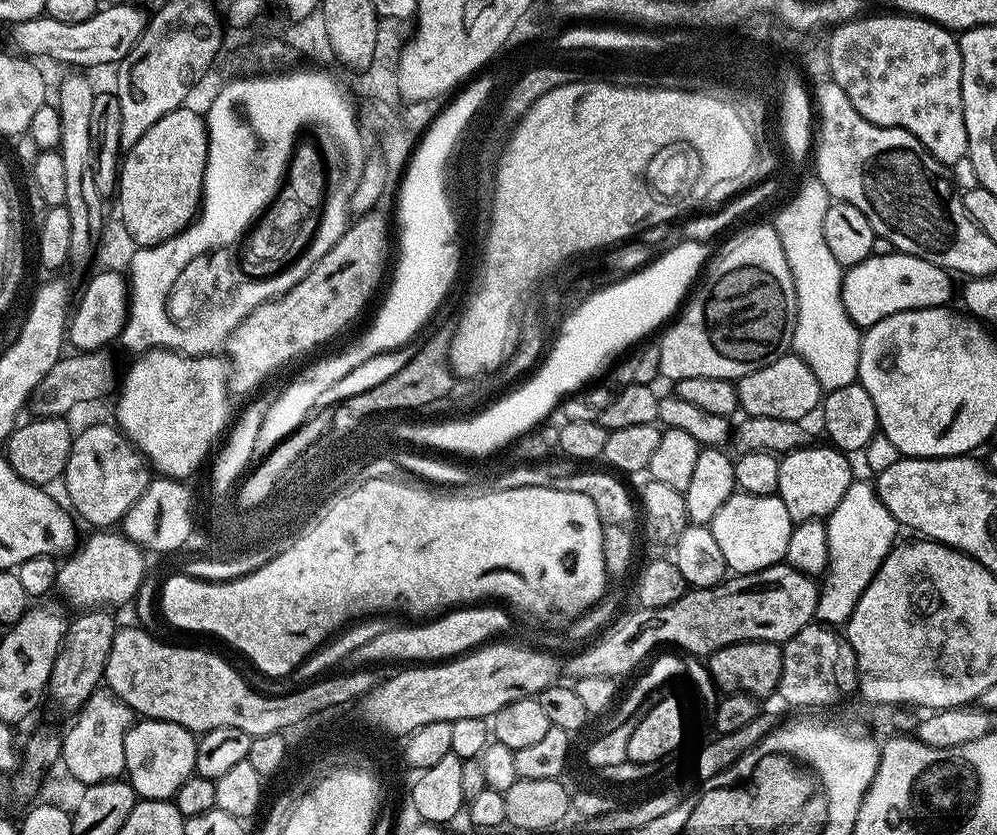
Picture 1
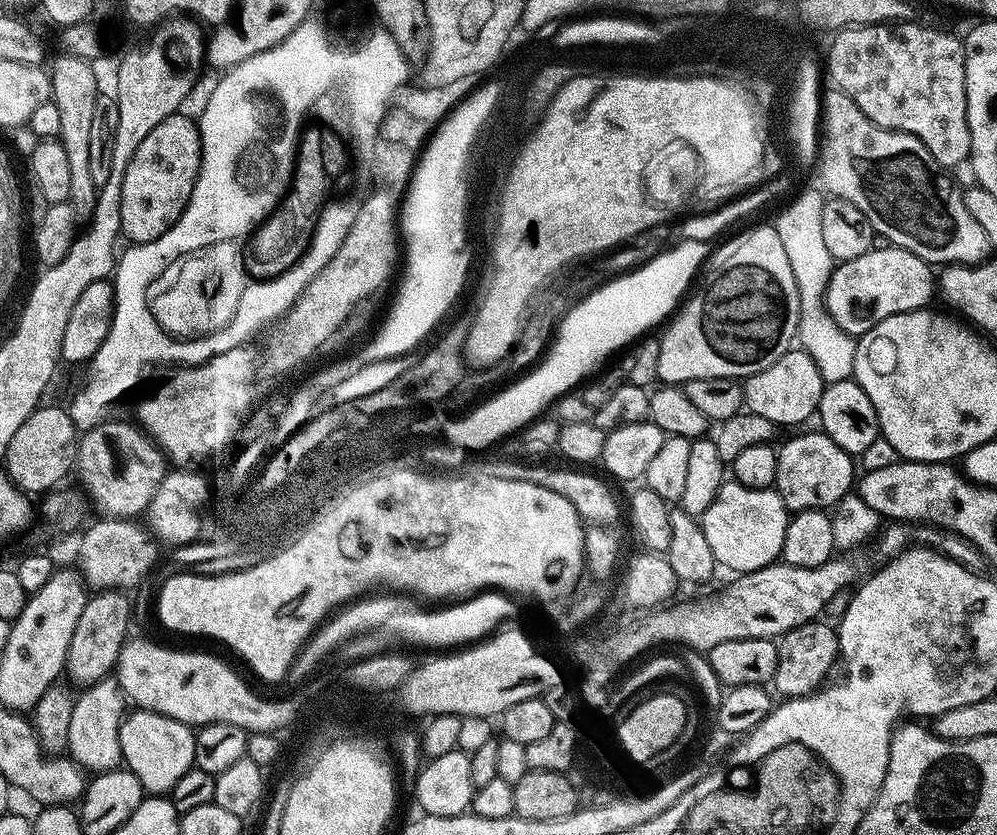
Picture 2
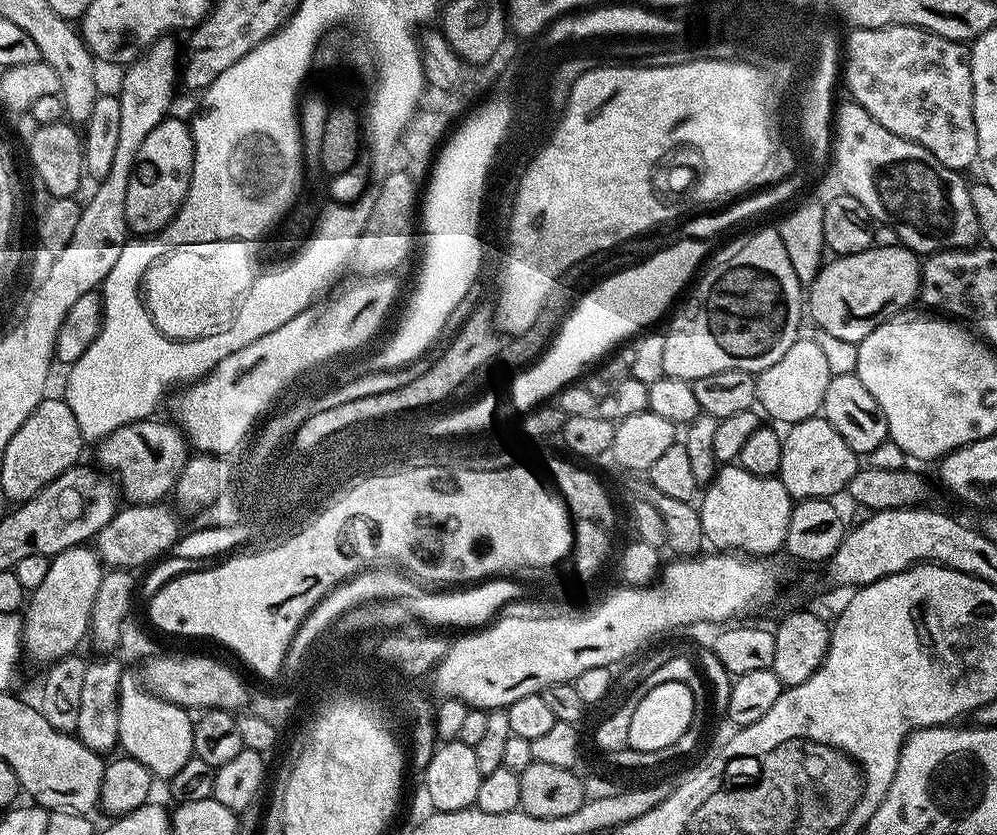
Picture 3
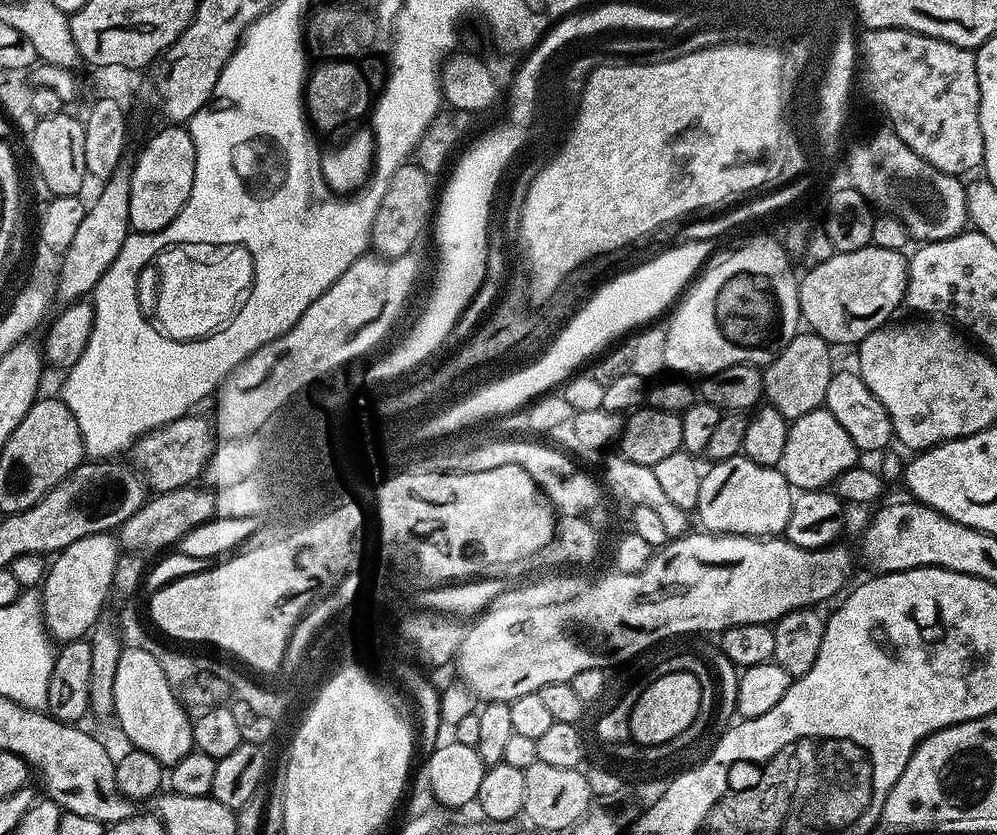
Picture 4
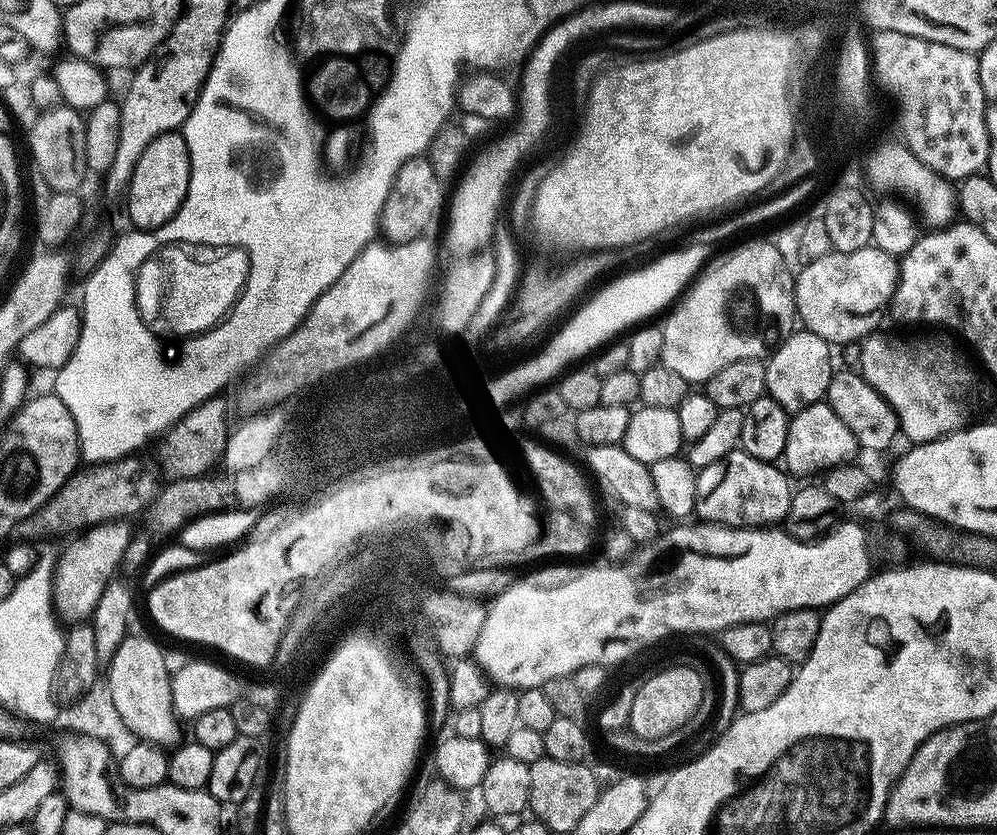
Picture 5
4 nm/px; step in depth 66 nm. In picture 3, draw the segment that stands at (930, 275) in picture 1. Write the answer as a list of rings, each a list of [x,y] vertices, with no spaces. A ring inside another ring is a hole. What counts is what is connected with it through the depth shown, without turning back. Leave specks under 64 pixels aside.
[[[873,246],[867,248],[864,252],[858,254],[850,254],[849,256],[836,256],[833,259],[833,264],[829,266],[821,267],[820,273],[817,274],[816,279],[812,281],[810,287],[806,292],[806,312],[812,315],[812,320],[821,329],[821,333],[833,336],[834,338],[842,338],[842,342],[850,342],[857,345],[861,340],[866,338],[866,334],[873,332],[879,324],[884,324],[890,317],[897,316],[899,312],[911,309],[913,307],[912,299],[915,301],[920,294],[920,278],[922,275],[922,260],[917,253],[912,249],[903,246]]]

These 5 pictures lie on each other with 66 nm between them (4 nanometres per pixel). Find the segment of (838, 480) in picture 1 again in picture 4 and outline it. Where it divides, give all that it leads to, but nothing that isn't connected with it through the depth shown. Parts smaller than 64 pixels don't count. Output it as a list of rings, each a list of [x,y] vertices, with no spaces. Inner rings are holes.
[[[821,406],[789,423],[786,450],[782,450],[778,467],[793,489],[814,491],[835,485],[836,479],[843,472],[857,467],[856,456],[858,457],[858,449],[854,446],[850,434],[842,430],[834,414],[830,414],[827,408]]]

